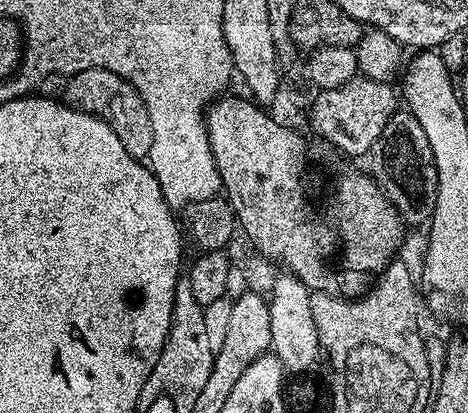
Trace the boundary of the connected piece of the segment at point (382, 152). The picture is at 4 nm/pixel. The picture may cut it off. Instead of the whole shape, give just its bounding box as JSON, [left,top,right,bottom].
[369,110,439,225]

